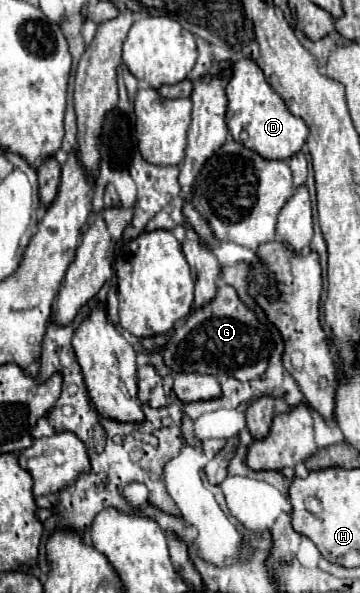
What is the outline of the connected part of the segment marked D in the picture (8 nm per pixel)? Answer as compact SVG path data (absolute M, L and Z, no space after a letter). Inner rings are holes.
M242 58L232 66L232 76L226 82L226 96L228 96L226 124L236 142L242 142L240 134L246 132L248 140L242 144L258 152L266 160L288 160L292 154L302 150L308 136L308 128L304 120L290 114L288 106L268 86L262 70L254 60Z

